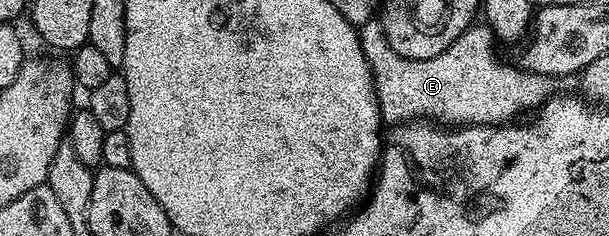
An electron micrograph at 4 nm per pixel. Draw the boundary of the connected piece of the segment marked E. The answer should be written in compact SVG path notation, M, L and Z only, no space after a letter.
M373 19L359 26L360 46L362 55L366 55L368 66L372 72L372 82L376 88L376 98L380 104L380 116L389 126L402 125L406 121L431 119L436 123L443 123L448 127L462 125L495 125L508 123L519 115L523 109L535 110L553 96L553 78L543 77L537 73L529 73L523 67L515 69L512 65L500 61L496 54L497 38L487 23L474 23L442 55L434 55L434 59L406 59L398 55L386 43L384 28L379 20Z

